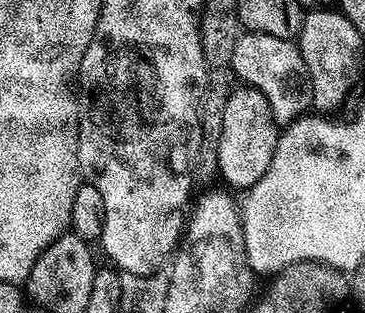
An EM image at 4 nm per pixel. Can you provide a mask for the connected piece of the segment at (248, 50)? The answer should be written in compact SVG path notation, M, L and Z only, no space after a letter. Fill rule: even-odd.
M244 30L233 45L232 67L240 84L265 93L276 127L288 127L312 110L313 81L309 77L309 65L305 65L305 57L299 52L298 42Z

